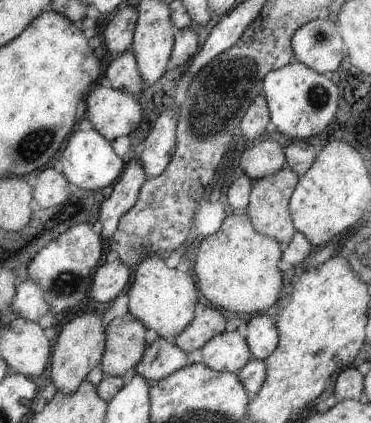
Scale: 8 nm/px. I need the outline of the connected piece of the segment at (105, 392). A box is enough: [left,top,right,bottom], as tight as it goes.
[97,312,147,402]

